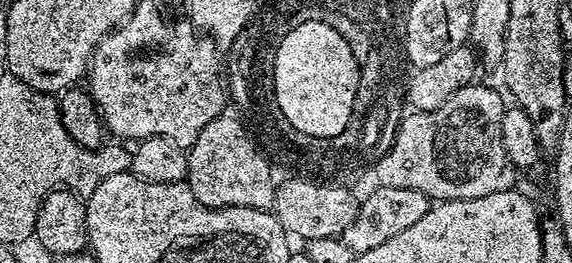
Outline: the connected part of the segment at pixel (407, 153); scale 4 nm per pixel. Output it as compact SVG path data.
M472 82L464 86L461 90L457 90L457 94L453 94L445 102L441 102L441 106L437 106L437 110L426 113L425 118L418 124L415 120L403 118L398 122L398 132L395 135L395 143L391 145L386 153L377 161L377 177L380 185L388 184L389 186L405 186L411 190L421 190L430 196L432 201L442 202L445 200L464 200L465 198L485 198L485 194L493 194L500 191L504 187L503 171L509 168L507 155L505 154L505 146L501 146L501 118L505 111L505 103L491 88L486 88L480 82Z

